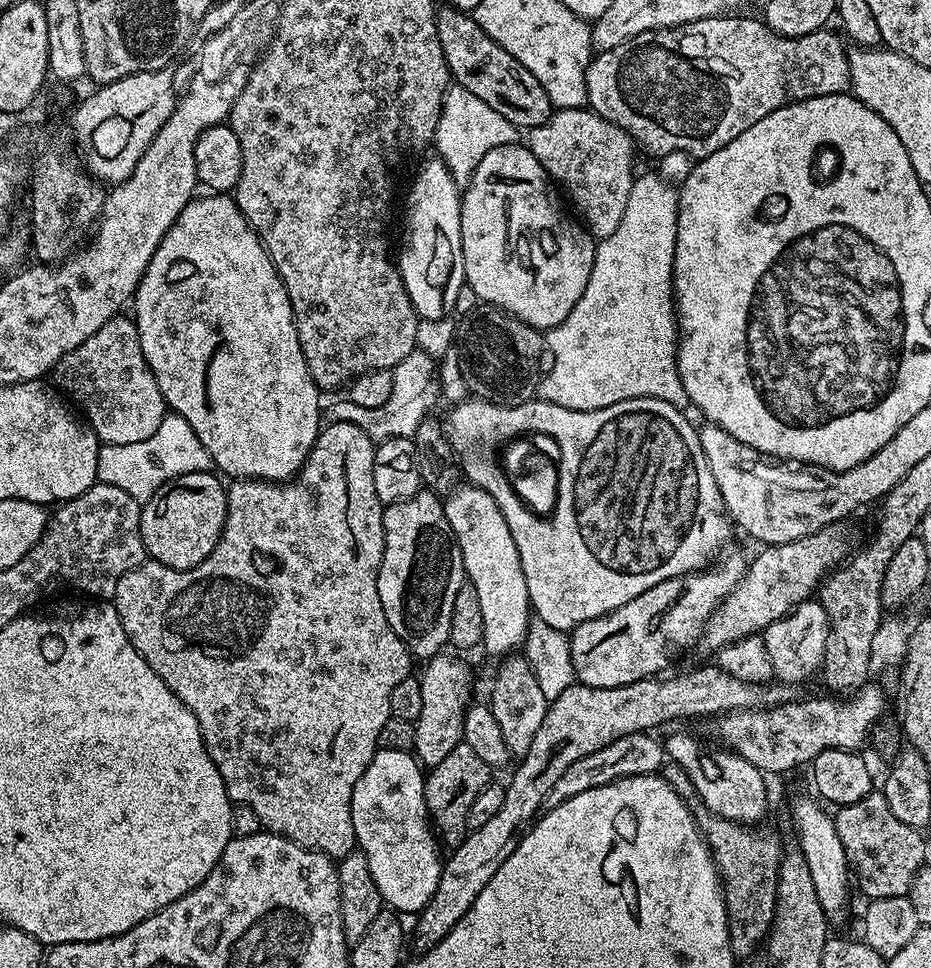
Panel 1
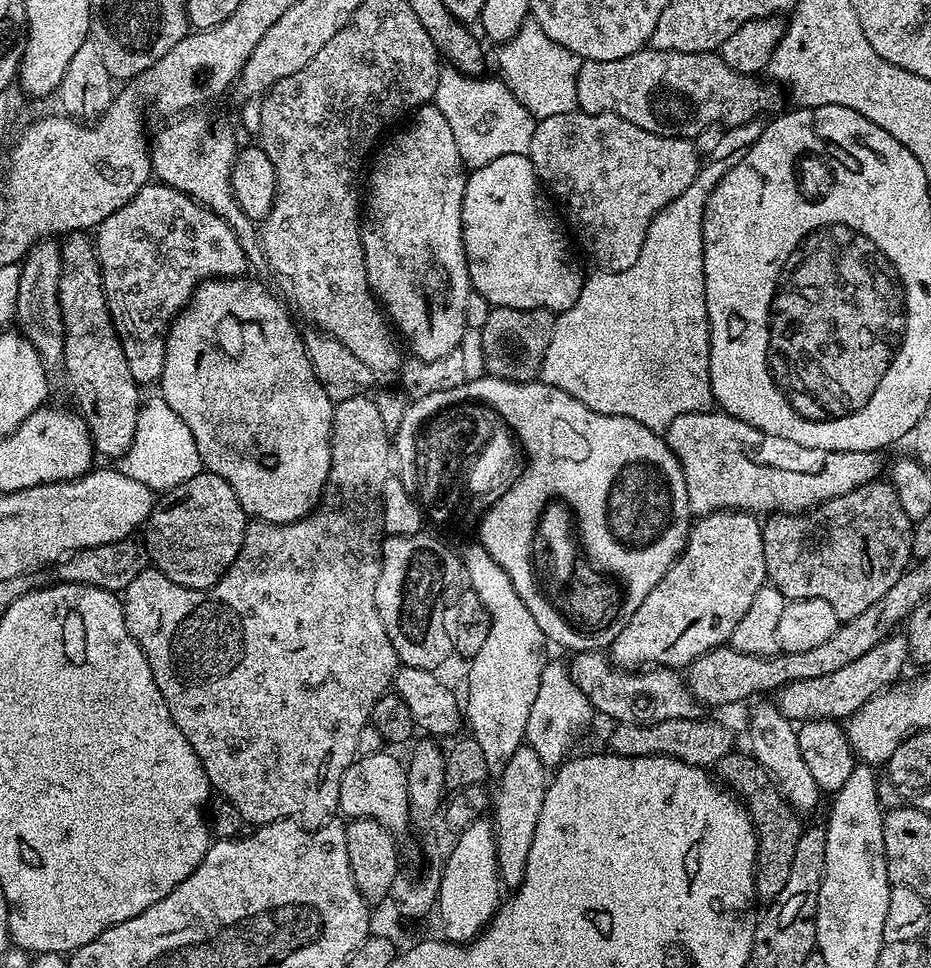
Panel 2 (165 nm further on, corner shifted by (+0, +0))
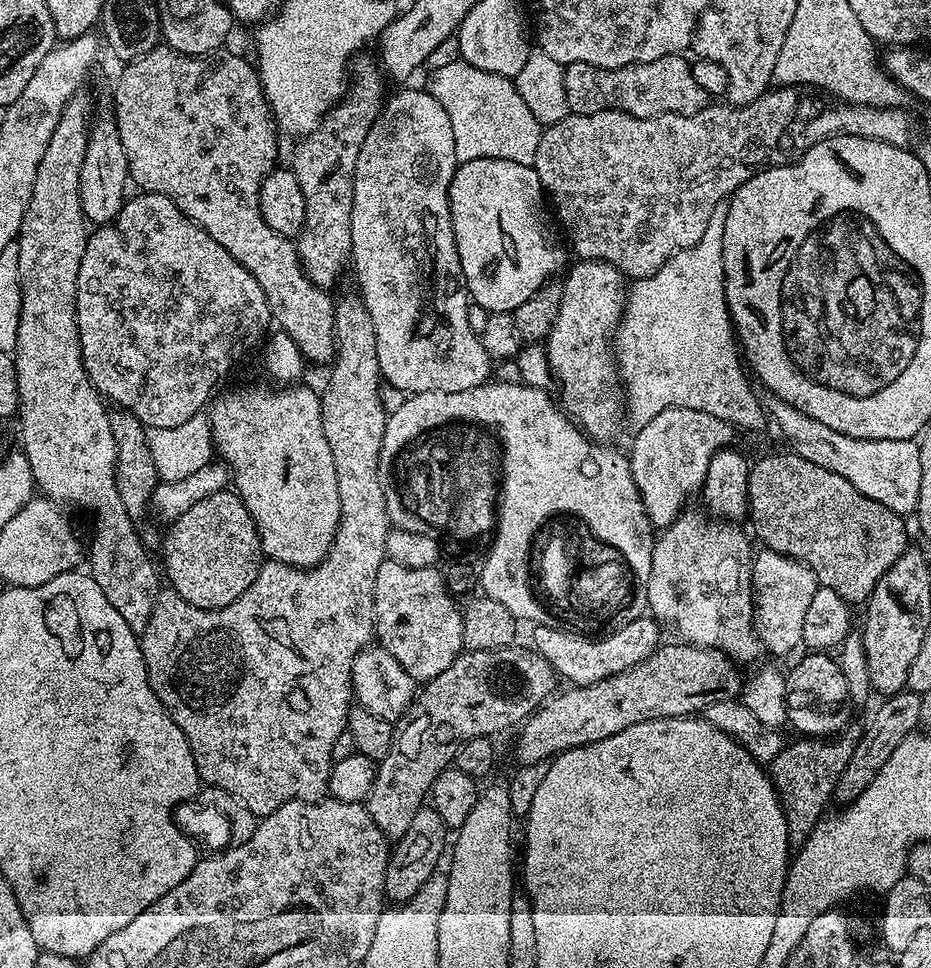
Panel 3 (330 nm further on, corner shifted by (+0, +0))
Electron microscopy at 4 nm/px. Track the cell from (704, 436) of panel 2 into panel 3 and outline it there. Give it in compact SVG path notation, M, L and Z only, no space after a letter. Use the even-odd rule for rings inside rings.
M671 408L662 410L646 426L642 426L632 440L630 463L634 482L644 503L644 512L657 529L663 530L685 511L688 496L701 491L706 470L716 452L723 452L734 435L732 425L722 418L714 418L702 410Z

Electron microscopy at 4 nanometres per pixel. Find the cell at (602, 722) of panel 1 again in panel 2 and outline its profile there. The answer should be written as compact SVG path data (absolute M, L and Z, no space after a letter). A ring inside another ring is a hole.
M903 635L888 636L878 646L874 646L862 658L850 662L850 666L842 666L842 670L834 670L834 674L822 674L822 678L802 678L802 682L790 682L779 689L774 696L774 704L780 713L790 721L834 720L847 721L870 698L891 688L897 683L904 663L910 660L908 641Z

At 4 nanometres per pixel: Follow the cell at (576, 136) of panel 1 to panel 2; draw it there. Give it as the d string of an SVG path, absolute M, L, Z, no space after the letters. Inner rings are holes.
M577 110L539 121L526 155L541 185L551 193L562 212L564 207L563 215L566 220L568 215L567 223L570 228L572 223L571 231L574 236L576 231L581 246L592 255L596 266L609 272L621 272L638 262L652 219L696 180L702 167L702 158L694 150L691 139L659 136L613 112L590 114Z

